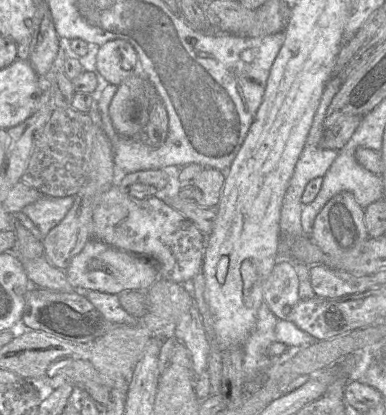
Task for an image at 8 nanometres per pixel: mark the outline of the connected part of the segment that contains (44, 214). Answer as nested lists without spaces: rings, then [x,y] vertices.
[[[42,196],[32,204],[25,206],[22,212],[38,227],[43,238],[58,225],[74,204],[75,196]]]

